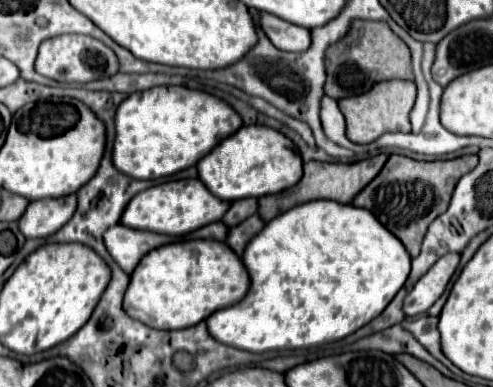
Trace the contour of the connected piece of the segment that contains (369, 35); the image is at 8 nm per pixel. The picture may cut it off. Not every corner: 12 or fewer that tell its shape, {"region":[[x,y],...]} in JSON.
{"region":[[352,20],[326,50],[330,98],[412,80],[410,50],[386,22]]}

